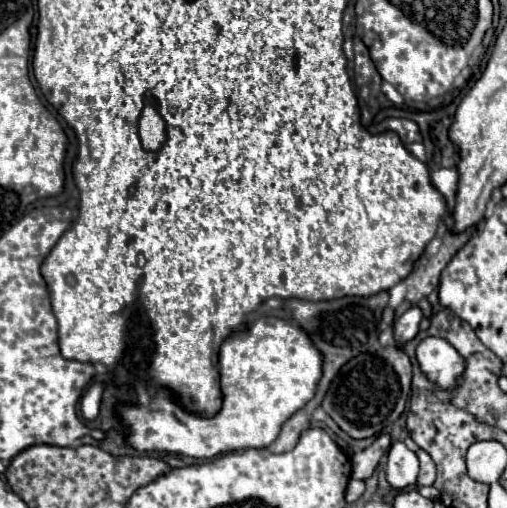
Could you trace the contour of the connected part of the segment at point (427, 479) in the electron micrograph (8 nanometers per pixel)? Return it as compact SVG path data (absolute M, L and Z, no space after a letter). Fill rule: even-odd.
M421 449L417 453L419 457L419 463L421 463L421 471L419 471L419 479L417 479L417 487L423 487L423 485L433 485L435 477L437 477L437 469L435 469L435 463L433 459Z

